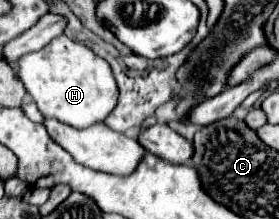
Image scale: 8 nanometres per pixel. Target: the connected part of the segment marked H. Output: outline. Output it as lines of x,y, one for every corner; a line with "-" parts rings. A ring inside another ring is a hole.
66,35
56,37
36,53
26,53
26,57
20,57
16,65
16,77
24,83
40,113
70,127
86,129
92,123
104,121
118,101
118,85
110,65
94,55
86,45
76,43

